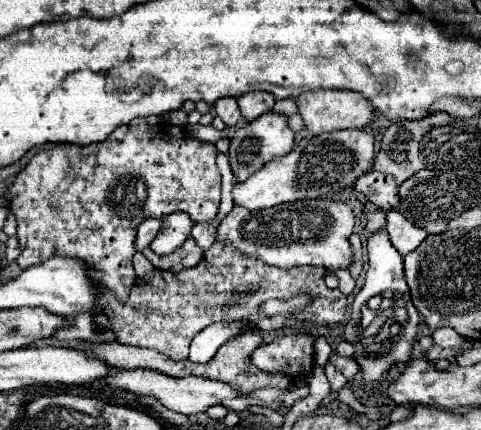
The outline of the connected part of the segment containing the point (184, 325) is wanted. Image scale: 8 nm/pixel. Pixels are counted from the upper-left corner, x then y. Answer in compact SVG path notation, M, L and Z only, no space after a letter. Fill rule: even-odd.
M214 241L214 245L204 253L198 267L186 271L152 271L138 277L132 285L130 299L126 303L118 301L110 289L102 293L100 305L110 317L110 327L124 345L156 349L174 361L188 359L188 345L196 333L216 321L236 321L248 319L260 329L278 329L282 325L292 325L294 321L316 321L316 323L342 323L348 297L340 289L328 289L324 285L324 267L294 267L278 269L266 265L258 259L250 259L232 247ZM144 283L144 291L142 291ZM298 293L314 295L314 303L306 307L300 315L278 315L278 317L258 317L256 309L272 297L290 299Z

